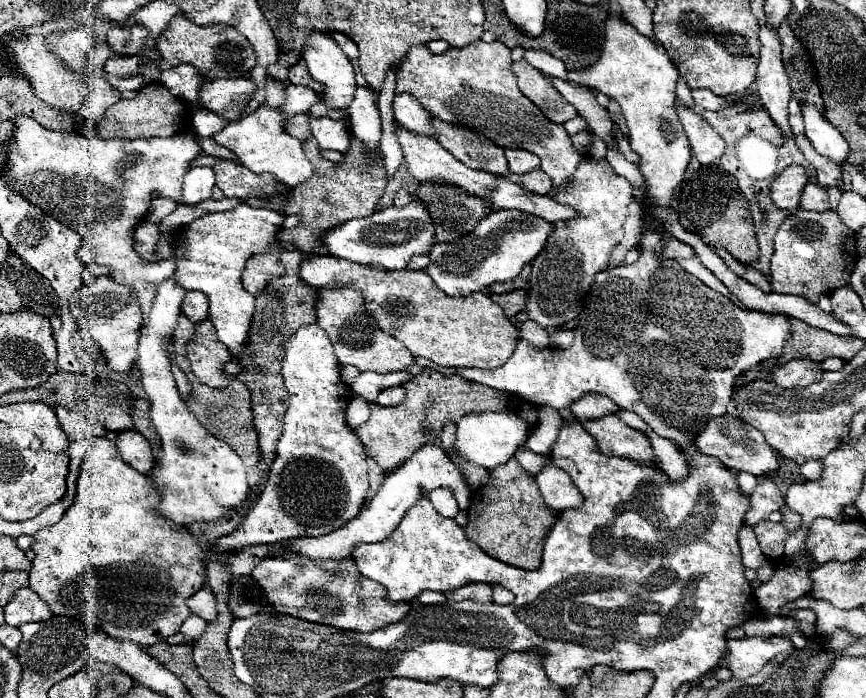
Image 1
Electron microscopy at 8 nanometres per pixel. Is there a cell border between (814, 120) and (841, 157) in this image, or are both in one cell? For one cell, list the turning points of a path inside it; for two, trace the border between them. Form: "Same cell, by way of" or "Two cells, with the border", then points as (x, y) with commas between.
Same cell, by way of (828, 139)

